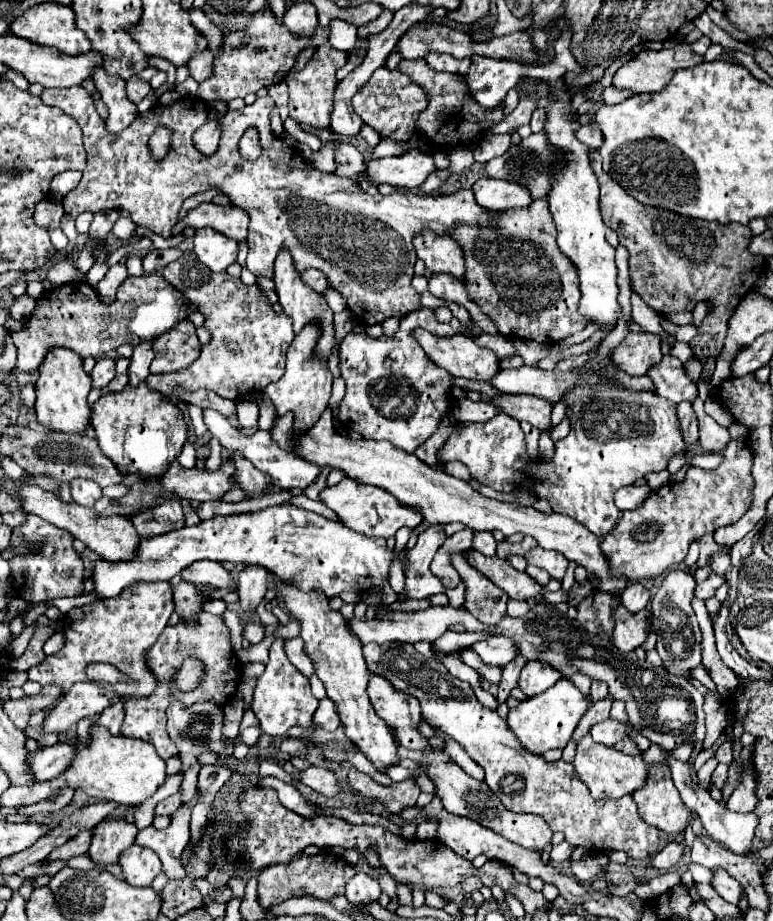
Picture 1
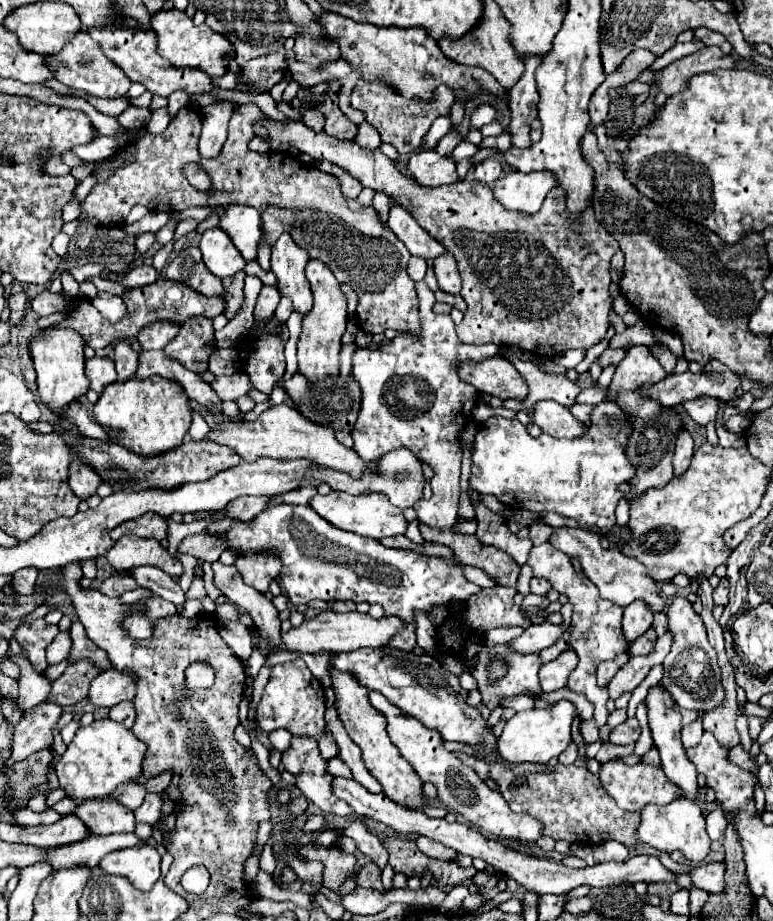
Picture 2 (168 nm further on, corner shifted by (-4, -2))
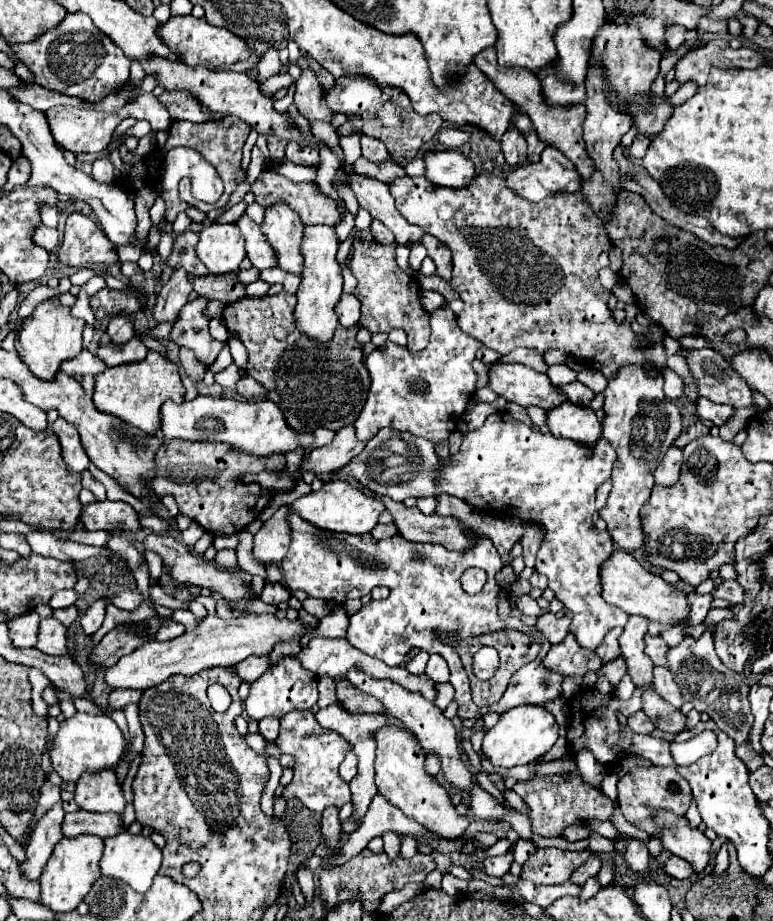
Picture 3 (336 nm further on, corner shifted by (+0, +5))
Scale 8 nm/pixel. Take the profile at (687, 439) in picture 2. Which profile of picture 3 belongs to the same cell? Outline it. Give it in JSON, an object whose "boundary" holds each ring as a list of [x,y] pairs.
{"boundary":[[[669,447],[669,451],[665,453],[663,461],[659,463],[659,467],[655,469],[655,485],[663,485],[669,487],[679,479],[679,469],[683,463],[683,453],[677,447]]]}

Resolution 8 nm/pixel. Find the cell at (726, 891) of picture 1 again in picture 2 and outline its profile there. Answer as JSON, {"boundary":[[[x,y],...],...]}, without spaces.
{"boundary":[[[725,862],[699,864],[691,872],[693,884],[709,894],[719,894],[725,888],[725,868],[727,868]]]}

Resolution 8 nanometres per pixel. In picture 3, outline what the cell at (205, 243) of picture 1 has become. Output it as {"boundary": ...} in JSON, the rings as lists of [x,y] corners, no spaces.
{"boundary":[[[213,223],[205,227],[199,235],[197,257],[213,275],[237,271],[239,263],[245,259],[245,245],[239,227],[233,223]]]}

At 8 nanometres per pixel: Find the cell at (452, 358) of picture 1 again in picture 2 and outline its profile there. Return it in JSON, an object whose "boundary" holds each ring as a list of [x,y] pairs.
{"boundary":[[[501,354],[487,360],[465,360],[459,362],[459,378],[473,384],[479,392],[497,398],[517,398],[527,396],[527,384],[515,366]]]}

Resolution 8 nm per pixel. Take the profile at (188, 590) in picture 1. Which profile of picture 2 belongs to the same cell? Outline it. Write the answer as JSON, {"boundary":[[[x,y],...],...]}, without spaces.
{"boundary":[[[137,566],[131,570],[133,578],[137,580],[139,586],[163,596],[165,600],[173,602],[173,604],[185,604],[185,592],[181,590],[181,586],[171,578],[167,576],[161,568],[155,568],[155,566]]]}

